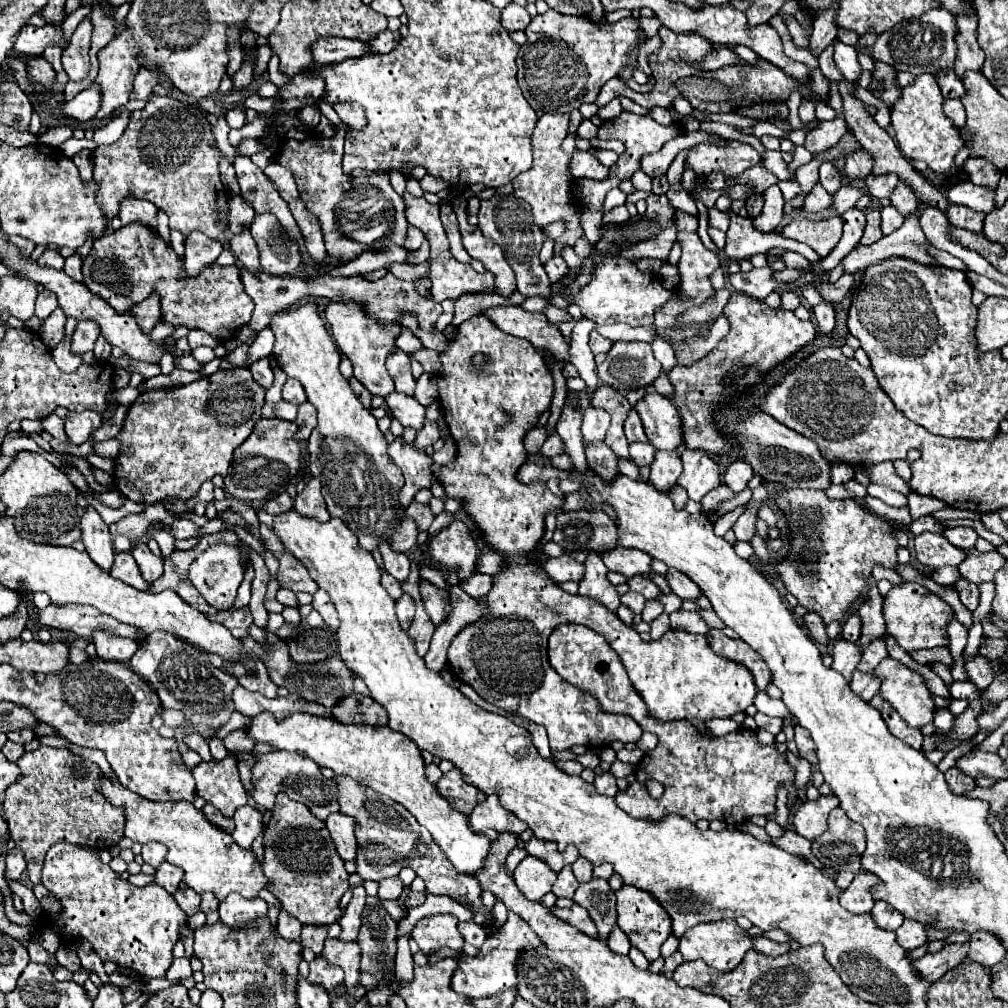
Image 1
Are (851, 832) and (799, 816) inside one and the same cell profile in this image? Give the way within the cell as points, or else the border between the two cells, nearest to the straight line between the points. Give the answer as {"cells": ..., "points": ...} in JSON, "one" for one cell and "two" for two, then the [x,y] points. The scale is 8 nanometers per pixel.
{"cells":"two","points":[[812,842],[817,836],[824,833],[825,828],[827,828],[830,811],[836,810],[836,807],[839,806]]}

